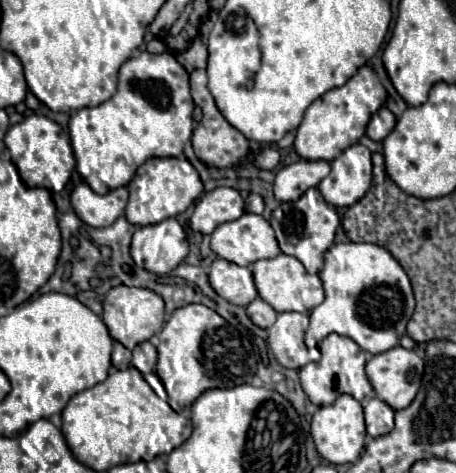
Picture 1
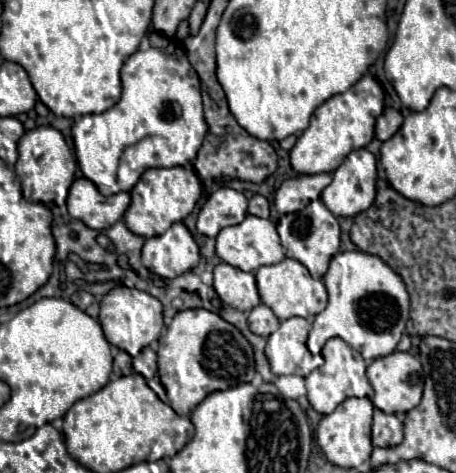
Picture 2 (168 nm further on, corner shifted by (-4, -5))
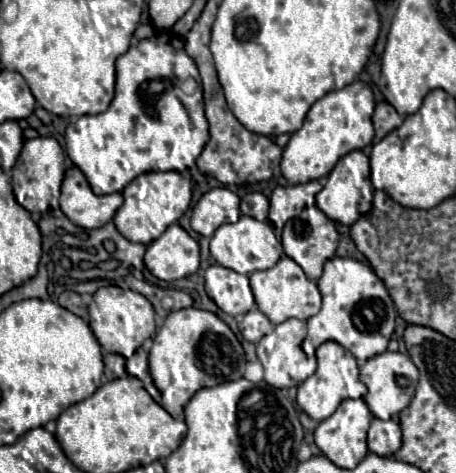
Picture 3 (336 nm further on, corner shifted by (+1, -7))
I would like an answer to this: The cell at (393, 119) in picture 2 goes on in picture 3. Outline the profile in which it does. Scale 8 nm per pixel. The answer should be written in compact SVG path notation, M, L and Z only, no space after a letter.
M379 103L373 113L373 125L375 125L375 139L383 139L387 133L395 131L403 123L403 117L389 105L389 103Z

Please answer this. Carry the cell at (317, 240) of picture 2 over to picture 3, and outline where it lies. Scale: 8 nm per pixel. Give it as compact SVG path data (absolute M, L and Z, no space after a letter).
M307 207L299 217L285 223L281 233L281 243L285 255L291 257L305 271L309 279L317 281L321 277L325 261L335 255L335 249L339 245L339 233L335 229L335 223L323 211L319 211L317 207Z

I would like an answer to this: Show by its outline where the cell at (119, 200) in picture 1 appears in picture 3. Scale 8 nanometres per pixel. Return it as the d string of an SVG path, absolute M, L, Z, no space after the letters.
M71 167L65 173L63 185L61 185L61 211L79 227L85 229L97 229L109 223L117 209L123 205L121 193L111 195L95 195L85 179L85 175Z

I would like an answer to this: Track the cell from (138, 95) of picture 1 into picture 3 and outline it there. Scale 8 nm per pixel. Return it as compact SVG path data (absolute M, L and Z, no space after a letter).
M159 31L151 39L133 41L129 51L123 53L117 59L117 79L115 79L115 97L105 113L99 115L83 115L73 119L65 131L65 152L69 159L83 171L87 177L91 189L95 195L107 195L107 193L119 193L123 191L137 175L147 171L179 171L185 173L195 165L195 159L199 157L203 145L209 139L207 119L203 115L203 97L201 93L195 93L195 99L191 99L191 115L185 107L181 107L181 95L179 89L181 83L167 83L165 79L179 79L183 75L185 79L193 77L199 83L199 71L193 63L193 59L185 53L181 37L173 31Z

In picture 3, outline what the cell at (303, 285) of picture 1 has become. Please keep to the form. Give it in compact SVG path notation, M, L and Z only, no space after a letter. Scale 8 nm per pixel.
M281 257L279 263L271 269L253 271L249 275L249 281L251 281L251 289L255 295L257 307L265 315L269 315L269 321L275 325L283 323L285 319L291 319L291 317L307 321L309 317L317 315L321 309L321 295L319 295L317 283L307 279L303 269L289 257Z

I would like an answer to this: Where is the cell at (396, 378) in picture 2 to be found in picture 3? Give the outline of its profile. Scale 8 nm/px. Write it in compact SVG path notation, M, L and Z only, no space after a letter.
M385 351L365 361L359 369L359 377L367 385L365 403L369 411L379 419L395 419L411 403L417 389L417 381L419 381L419 371L407 355Z

